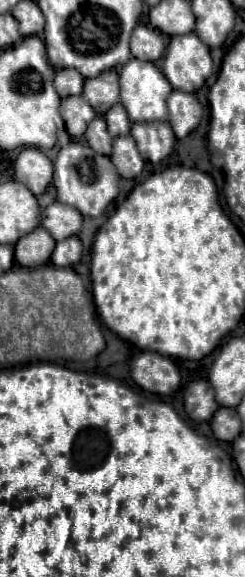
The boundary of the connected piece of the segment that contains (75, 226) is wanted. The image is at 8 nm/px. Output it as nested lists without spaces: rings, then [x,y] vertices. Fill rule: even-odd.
[[[53,201],[51,205],[45,207],[41,225],[53,235],[55,241],[63,241],[81,231],[81,221],[83,221],[83,217],[79,215],[79,211],[75,211],[73,207],[67,207],[59,201]]]

